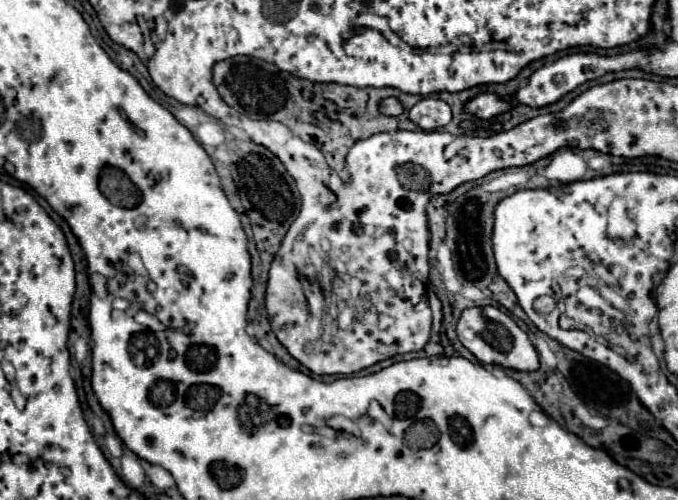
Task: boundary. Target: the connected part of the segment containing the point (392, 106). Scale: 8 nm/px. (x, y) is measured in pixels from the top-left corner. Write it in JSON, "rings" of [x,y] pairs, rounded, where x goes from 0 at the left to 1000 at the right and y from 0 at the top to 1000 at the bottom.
{"rings":[[[568,194],[559,206],[559,226],[571,230],[571,234],[588,234],[594,226],[594,206],[586,194]]]}

